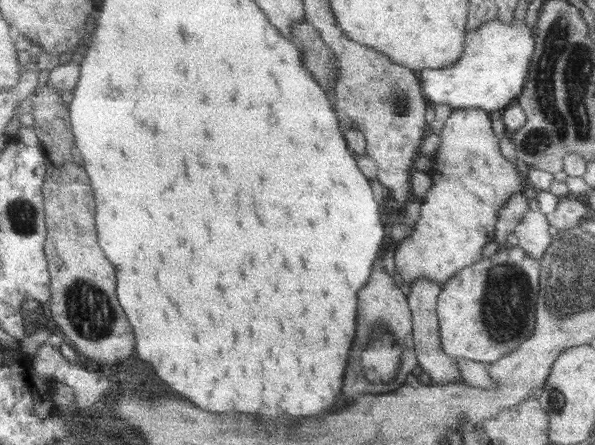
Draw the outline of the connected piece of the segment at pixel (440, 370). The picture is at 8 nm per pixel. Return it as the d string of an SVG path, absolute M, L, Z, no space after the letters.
M417 279L417 281L412 283L411 293L408 295L411 302L413 321L415 321L416 355L419 359L420 367L430 375L432 383L435 385L464 381L462 369L459 368L457 358L451 357L443 349L441 325L439 325L438 315L438 301L441 292L443 292L443 287L439 283L429 281L429 279Z

